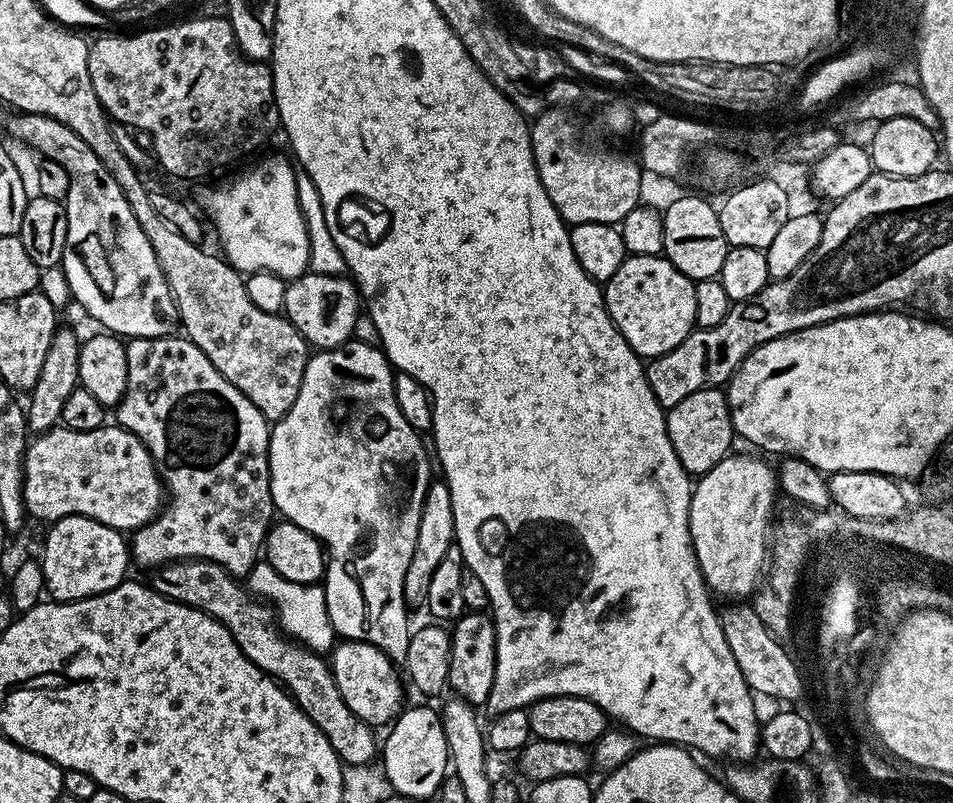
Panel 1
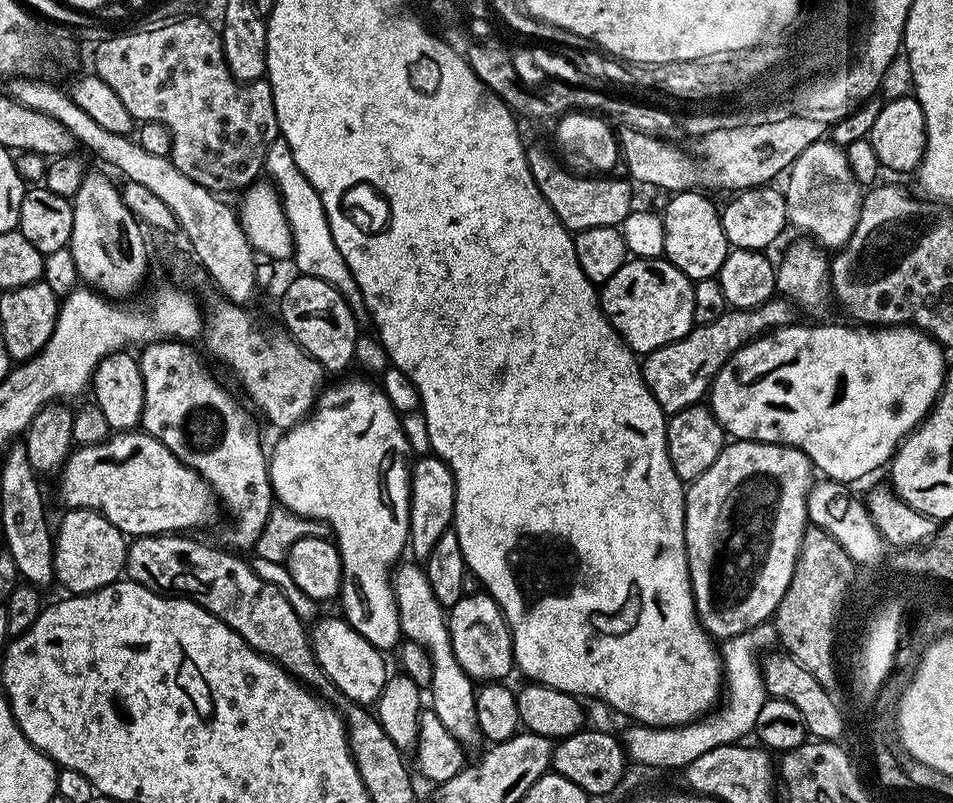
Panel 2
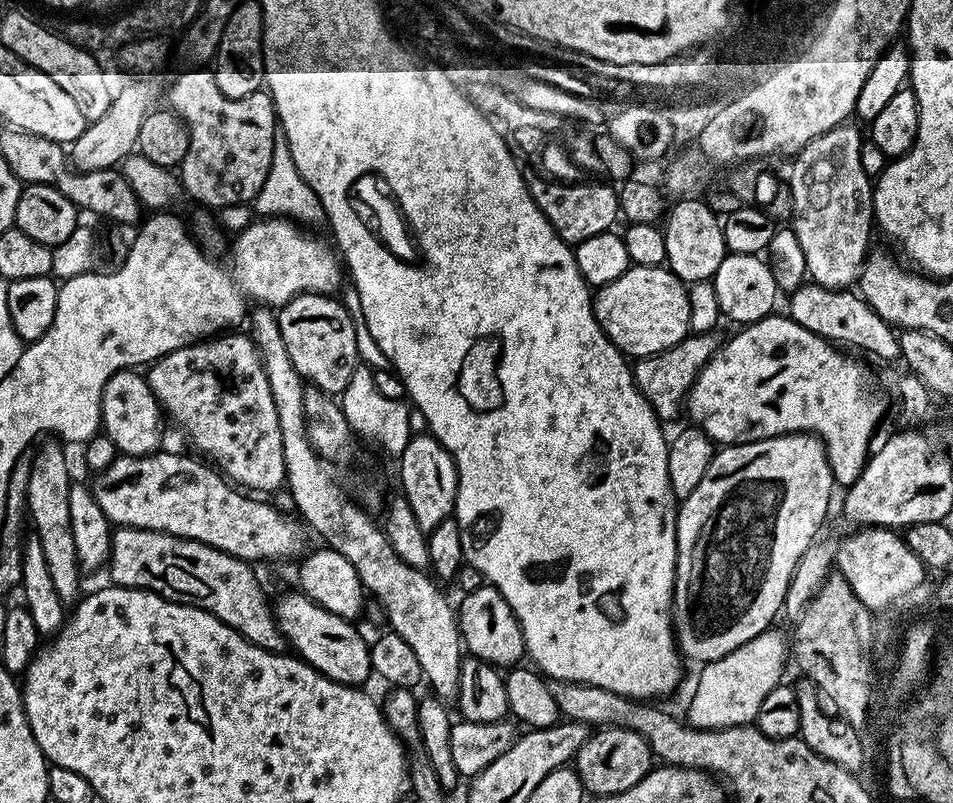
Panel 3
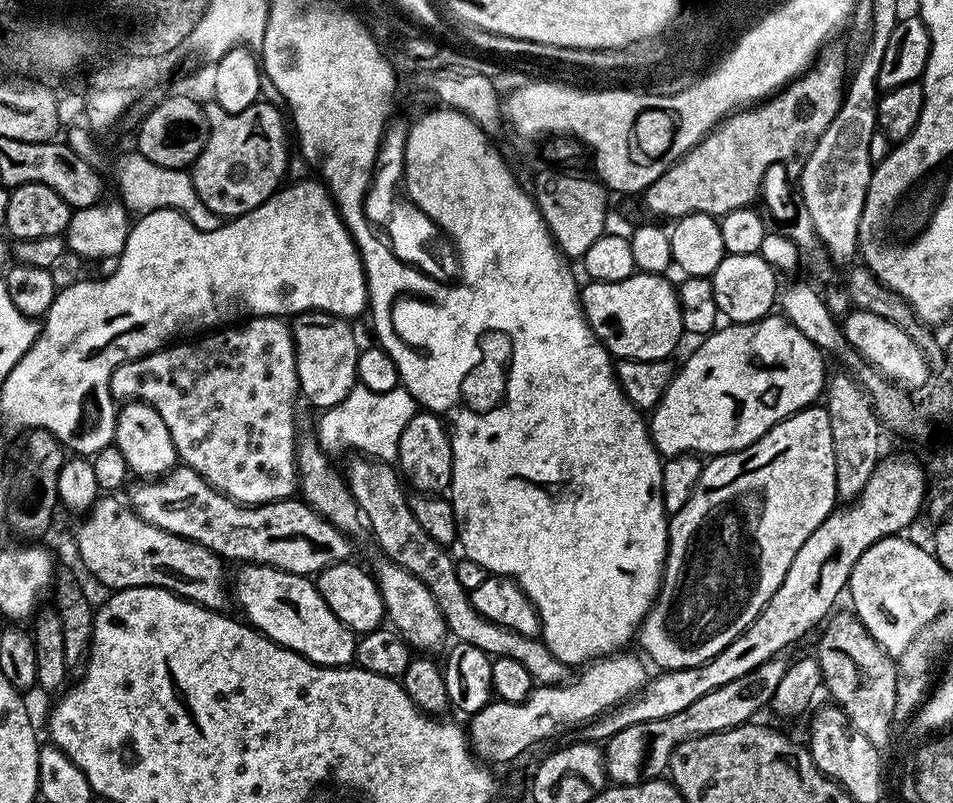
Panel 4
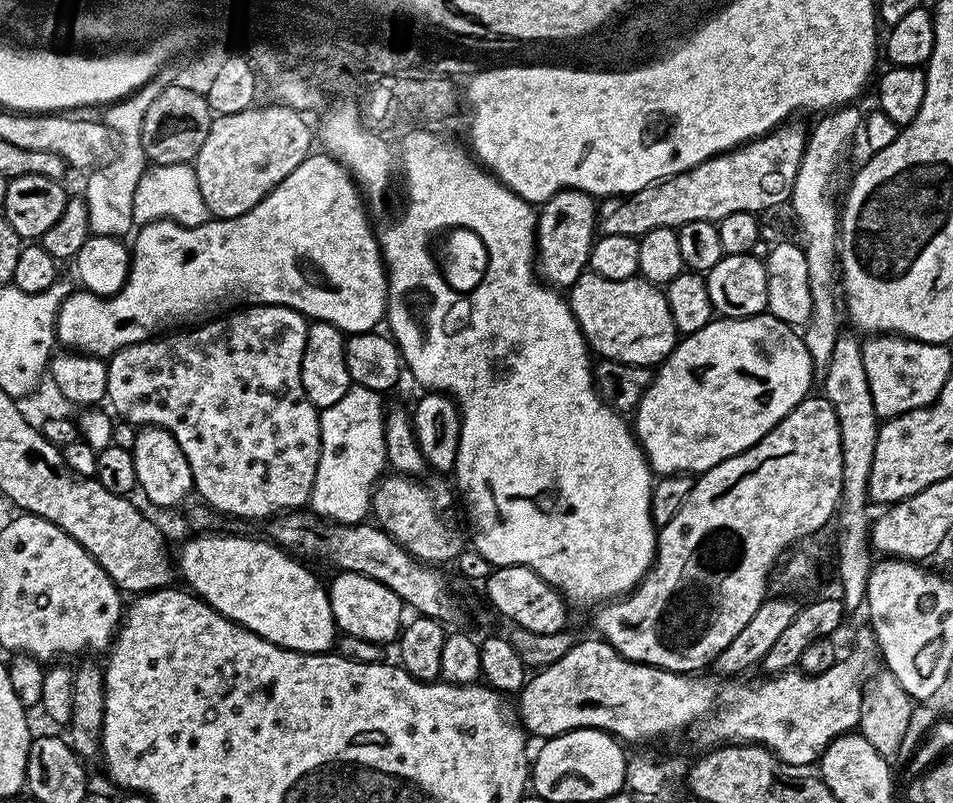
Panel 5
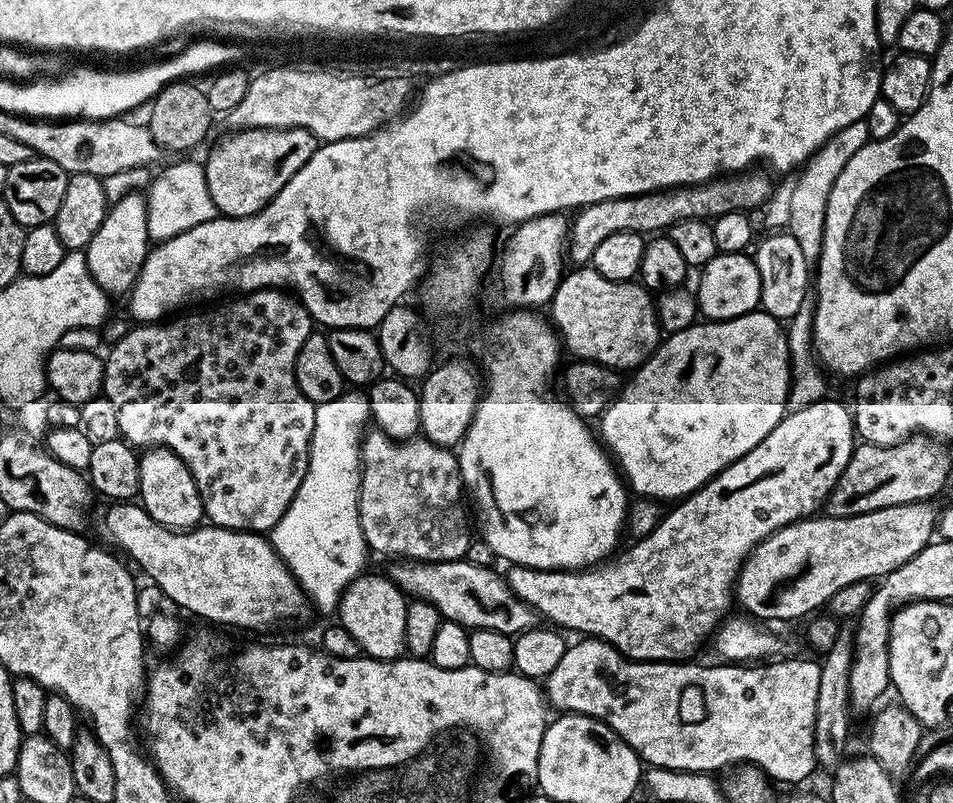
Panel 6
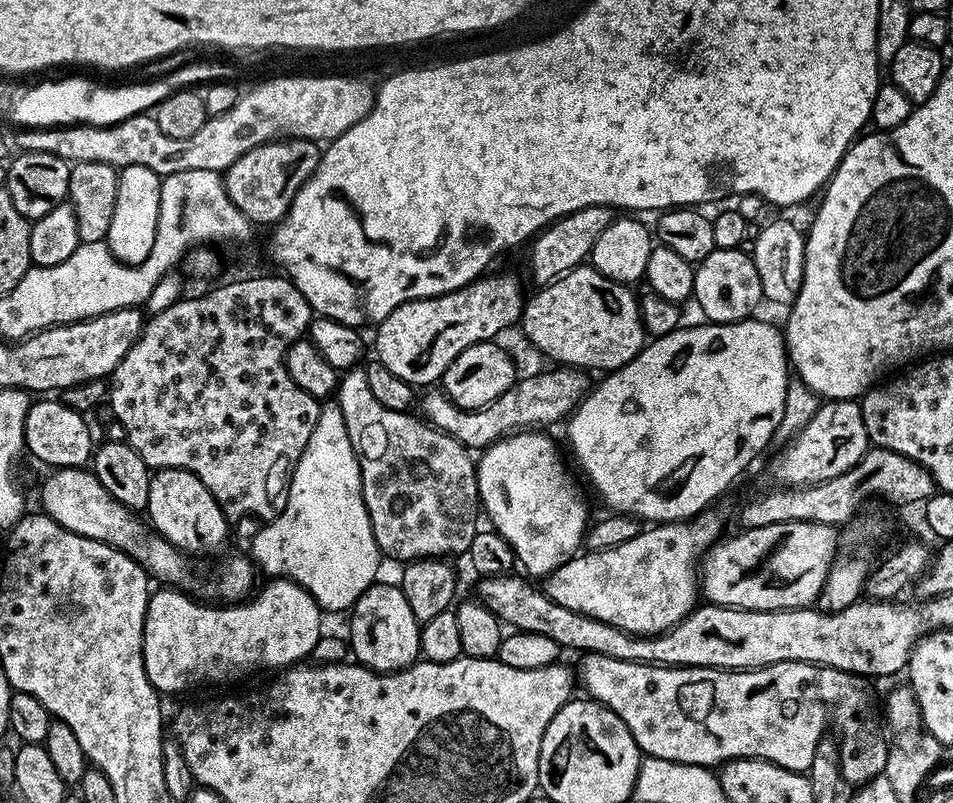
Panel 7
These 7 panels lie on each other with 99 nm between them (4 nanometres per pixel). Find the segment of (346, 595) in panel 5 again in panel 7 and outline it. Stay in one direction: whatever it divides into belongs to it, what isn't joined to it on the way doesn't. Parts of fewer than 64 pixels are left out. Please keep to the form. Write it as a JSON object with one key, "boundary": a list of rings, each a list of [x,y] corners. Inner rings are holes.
{"boundary":[[[395,583],[371,584],[350,609],[352,616],[352,636],[350,652],[365,668],[376,672],[401,672],[417,663],[420,651],[420,629],[422,624],[415,620],[406,595]]]}

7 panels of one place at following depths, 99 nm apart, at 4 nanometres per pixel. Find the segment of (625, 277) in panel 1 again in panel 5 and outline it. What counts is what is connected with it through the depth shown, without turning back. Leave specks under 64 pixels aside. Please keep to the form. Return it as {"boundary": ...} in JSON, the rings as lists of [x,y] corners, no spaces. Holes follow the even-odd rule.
{"boundary":[[[585,274],[571,285],[570,292],[572,313],[576,315],[589,349],[597,357],[656,366],[678,343],[674,318],[663,291],[643,278],[607,280],[595,274]]]}

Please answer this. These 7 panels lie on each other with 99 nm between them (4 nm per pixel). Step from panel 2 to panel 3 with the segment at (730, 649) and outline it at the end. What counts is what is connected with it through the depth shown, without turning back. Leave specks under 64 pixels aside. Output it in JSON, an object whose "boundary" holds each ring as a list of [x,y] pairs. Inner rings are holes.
{"boundary":[[[768,629],[744,643],[738,650],[722,659],[707,661],[701,667],[703,670],[685,714],[689,727],[722,729],[757,721],[762,702],[781,683],[784,662],[786,658],[788,660],[787,641],[785,644],[777,630]]]}

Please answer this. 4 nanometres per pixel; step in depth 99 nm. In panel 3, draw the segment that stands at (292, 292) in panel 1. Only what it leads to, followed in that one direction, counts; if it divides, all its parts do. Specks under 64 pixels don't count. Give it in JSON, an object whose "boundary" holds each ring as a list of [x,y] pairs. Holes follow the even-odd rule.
{"boundary":[[[303,292],[283,304],[276,321],[282,330],[282,342],[286,342],[286,354],[290,354],[290,362],[294,362],[301,378],[311,387],[321,388],[329,394],[343,393],[358,367],[358,329],[343,303],[332,294],[323,296],[317,292]]]}

